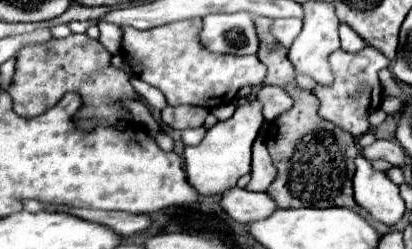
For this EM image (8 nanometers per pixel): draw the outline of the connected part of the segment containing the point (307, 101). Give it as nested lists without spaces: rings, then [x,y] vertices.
[[[256,18],[256,34],[260,40],[258,58],[266,64],[268,74],[264,84],[274,84],[284,88],[292,100],[294,106],[282,112],[274,124],[268,126],[264,144],[268,146],[268,152],[278,162],[278,176],[270,184],[268,192],[274,196],[278,208],[330,208],[330,206],[346,206],[364,216],[368,222],[372,222],[370,214],[360,208],[354,200],[352,192],[352,176],[354,176],[354,158],[360,154],[360,148],[348,132],[340,130],[332,122],[324,120],[318,114],[318,98],[312,92],[302,92],[294,86],[294,66],[288,60],[288,50],[282,48],[272,36],[270,36],[270,18]]]

